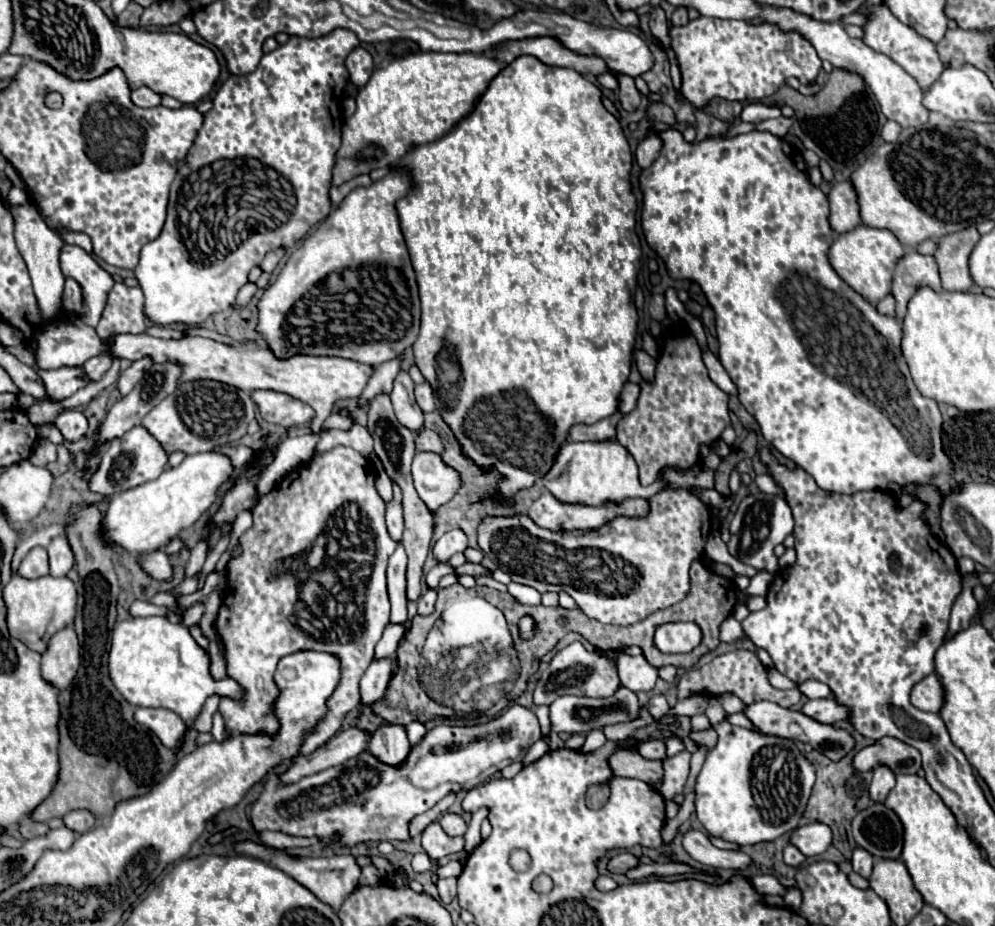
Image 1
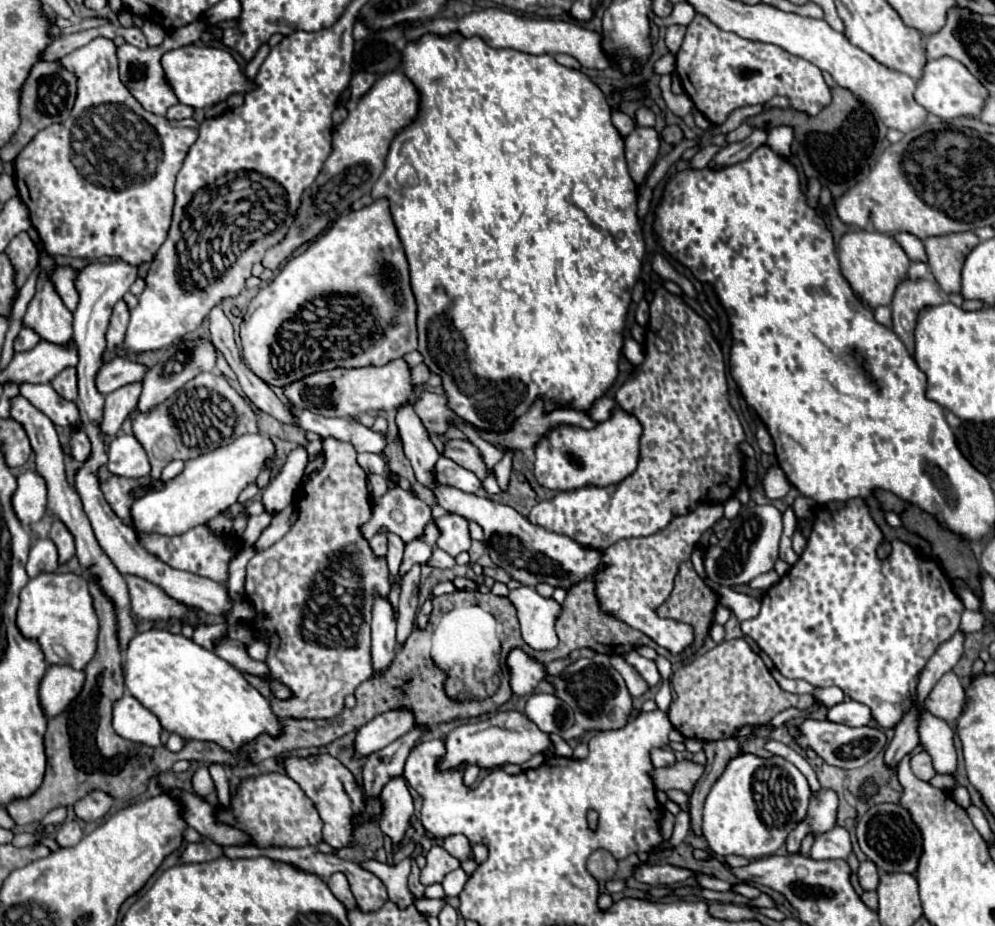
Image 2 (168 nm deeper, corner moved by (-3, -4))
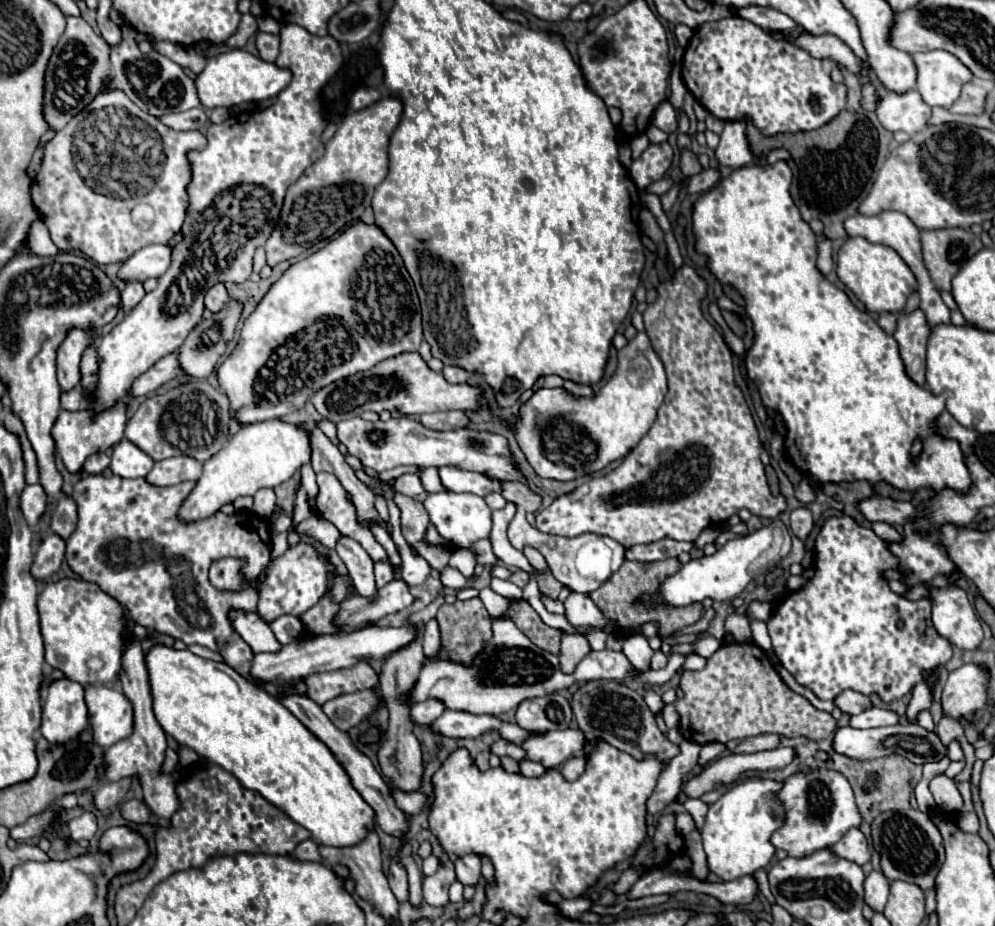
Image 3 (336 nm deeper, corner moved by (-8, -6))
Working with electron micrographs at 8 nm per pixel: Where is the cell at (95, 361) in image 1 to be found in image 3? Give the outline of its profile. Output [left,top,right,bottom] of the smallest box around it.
[121,281,145,311]

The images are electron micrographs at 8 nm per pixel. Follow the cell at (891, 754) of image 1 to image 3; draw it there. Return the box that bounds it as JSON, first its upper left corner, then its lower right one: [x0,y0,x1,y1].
[929,775,963,815]

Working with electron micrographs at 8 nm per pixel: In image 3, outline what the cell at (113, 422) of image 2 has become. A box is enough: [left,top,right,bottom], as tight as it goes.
[51,403,127,473]

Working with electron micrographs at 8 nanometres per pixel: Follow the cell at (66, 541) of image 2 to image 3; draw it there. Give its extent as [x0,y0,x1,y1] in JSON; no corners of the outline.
[51,495,77,539]

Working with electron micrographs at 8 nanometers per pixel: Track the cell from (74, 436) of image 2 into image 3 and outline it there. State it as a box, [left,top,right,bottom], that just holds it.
[83,453,109,475]

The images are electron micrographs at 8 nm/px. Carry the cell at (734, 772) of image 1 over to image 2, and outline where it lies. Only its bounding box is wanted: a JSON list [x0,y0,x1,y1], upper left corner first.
[702,751,808,859]

